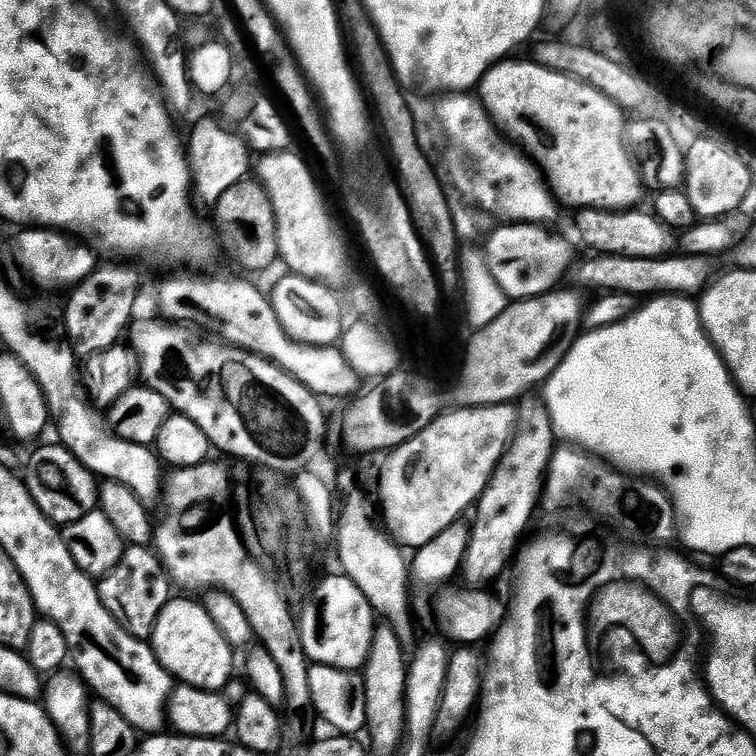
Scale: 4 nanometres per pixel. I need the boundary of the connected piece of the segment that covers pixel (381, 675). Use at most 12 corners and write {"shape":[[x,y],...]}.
{"shape":[[372,634],[362,669],[372,744],[391,753],[404,733],[405,645]]}

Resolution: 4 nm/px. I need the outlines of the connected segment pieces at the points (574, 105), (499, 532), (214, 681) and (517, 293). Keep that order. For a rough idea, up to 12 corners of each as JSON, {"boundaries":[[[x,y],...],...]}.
{"boundaries":[[[539,62],[478,85],[493,120],[579,206],[628,210],[626,113]],[[548,409],[519,425],[474,508],[460,576],[482,588],[537,507],[556,444]],[[169,599],[150,645],[180,684],[219,692],[234,650],[195,599]],[[504,224],[482,247],[511,301],[553,291],[569,244]]]}

